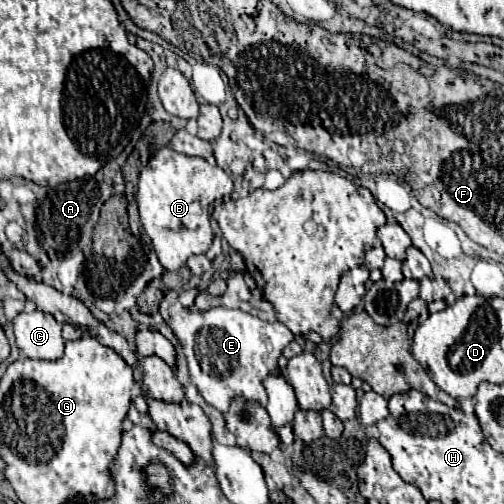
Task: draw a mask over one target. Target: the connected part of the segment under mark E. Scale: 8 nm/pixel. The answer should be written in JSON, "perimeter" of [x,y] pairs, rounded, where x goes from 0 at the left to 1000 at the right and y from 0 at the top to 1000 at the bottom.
{"perimeter":[[[440,607],[393,619],[361,611],[333,643],[365,694],[381,758],[413,802],[437,817],[452,817],[464,790],[528,806],[520,750],[544,734],[563,687],[583,675],[583,663],[563,643],[524,639],[492,619]]]}

